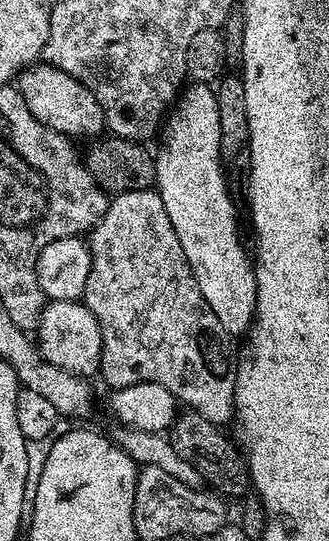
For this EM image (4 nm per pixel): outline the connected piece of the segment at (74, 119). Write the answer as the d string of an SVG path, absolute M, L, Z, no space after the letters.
M35 62L18 73L16 84L28 110L44 126L71 138L98 138L107 131L104 110L100 102L96 102L92 90L88 90L88 86L72 78L72 74L64 74L64 70L54 68L45 62Z

